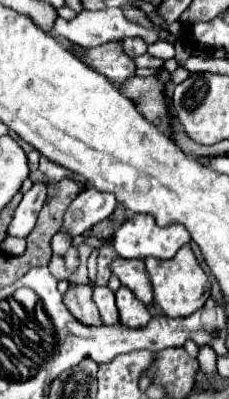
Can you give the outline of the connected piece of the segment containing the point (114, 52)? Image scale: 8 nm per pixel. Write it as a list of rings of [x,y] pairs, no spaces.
[[[112,40],[104,46],[96,48],[84,48],[86,52],[80,56],[84,64],[94,68],[96,72],[104,74],[114,84],[122,84],[126,76],[134,74],[134,60],[124,52],[122,40]]]

